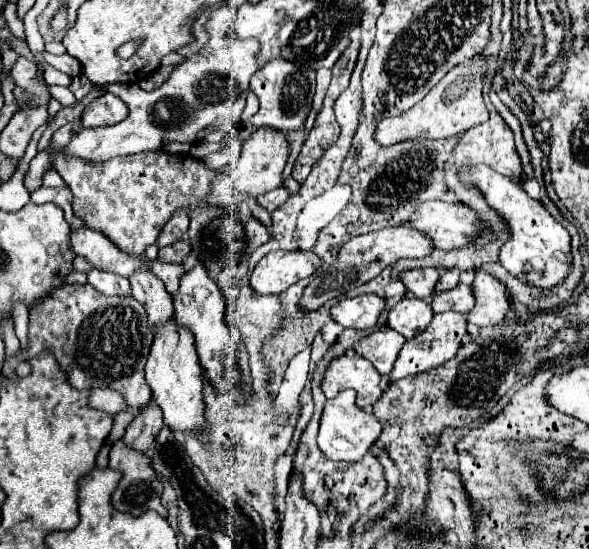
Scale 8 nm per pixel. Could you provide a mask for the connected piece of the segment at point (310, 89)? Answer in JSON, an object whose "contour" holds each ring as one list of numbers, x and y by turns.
{"contour":[[275,59,253,75,251,91,259,99,259,111,247,123,243,123,241,133,239,133,241,141,247,141,251,133,255,133,259,127,265,127,265,125,283,133,299,131,311,111,311,103,315,95,315,71,301,69,293,65,291,61]]}

